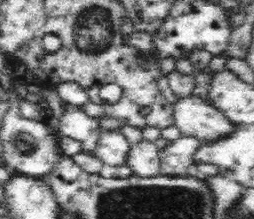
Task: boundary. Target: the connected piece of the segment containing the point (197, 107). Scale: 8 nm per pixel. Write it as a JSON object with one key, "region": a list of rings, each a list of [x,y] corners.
{"region":[[[198,96],[178,98],[173,106],[173,116],[175,126],[183,136],[193,135],[204,143],[234,131],[234,124],[220,110]]]}

